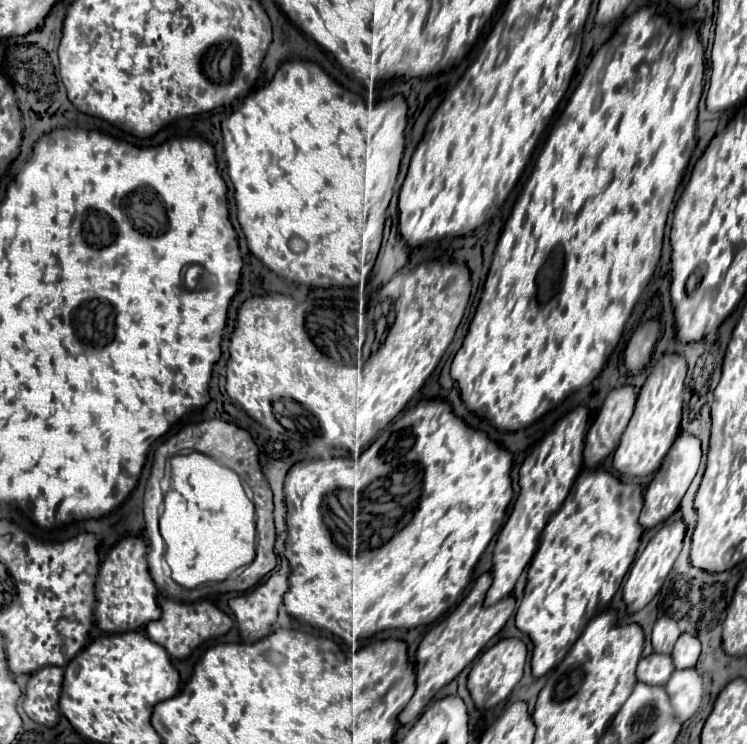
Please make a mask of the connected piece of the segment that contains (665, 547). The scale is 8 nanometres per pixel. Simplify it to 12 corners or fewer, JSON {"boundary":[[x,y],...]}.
{"boundary":[[664,523],[634,559],[622,597],[628,613],[660,591],[686,533]]}

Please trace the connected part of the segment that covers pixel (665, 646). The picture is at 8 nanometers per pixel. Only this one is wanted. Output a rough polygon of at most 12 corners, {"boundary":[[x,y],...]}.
{"boundary":[[658,617],[652,629],[656,653],[672,653],[680,637],[672,617]]}

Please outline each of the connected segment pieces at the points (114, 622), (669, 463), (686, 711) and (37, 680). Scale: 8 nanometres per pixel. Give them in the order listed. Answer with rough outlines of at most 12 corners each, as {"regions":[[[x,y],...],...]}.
{"regions":[[[124,537],[96,577],[96,623],[136,631],[160,617],[140,537]],[[682,431],[644,493],[650,529],[680,505],[700,465],[700,439]],[[676,669],[666,683],[680,721],[702,701],[696,669]],[[64,669],[32,673],[24,711],[46,727],[58,723]]]}

